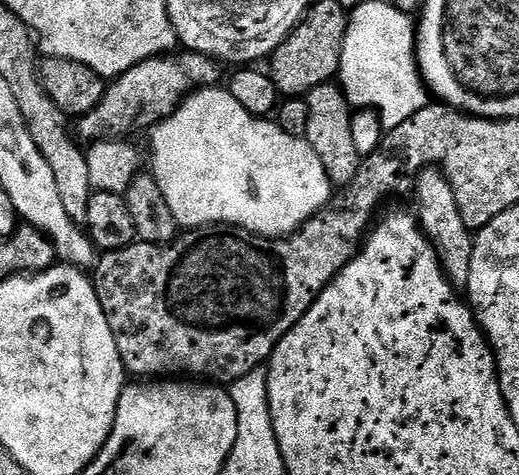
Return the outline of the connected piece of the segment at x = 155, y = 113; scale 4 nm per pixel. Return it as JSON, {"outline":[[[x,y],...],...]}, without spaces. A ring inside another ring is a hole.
{"outline":[[[180,50],[175,54],[138,62],[105,87],[102,102],[98,102],[94,110],[75,121],[75,131],[81,141],[95,142],[105,138],[128,138],[131,132],[140,132],[143,128],[151,130],[167,116],[171,116],[193,90],[215,85],[220,76],[216,68],[219,68],[217,61],[211,56],[203,56],[191,50]]]}

